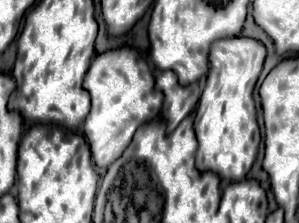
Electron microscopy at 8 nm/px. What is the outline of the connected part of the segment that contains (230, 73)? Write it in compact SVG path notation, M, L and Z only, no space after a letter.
M248 36L220 38L210 46L208 54L210 70L194 112L194 132L198 140L196 168L200 170L208 168L228 182L246 178L258 154L260 130L256 122L252 90L262 70L264 56L266 56L264 44Z

